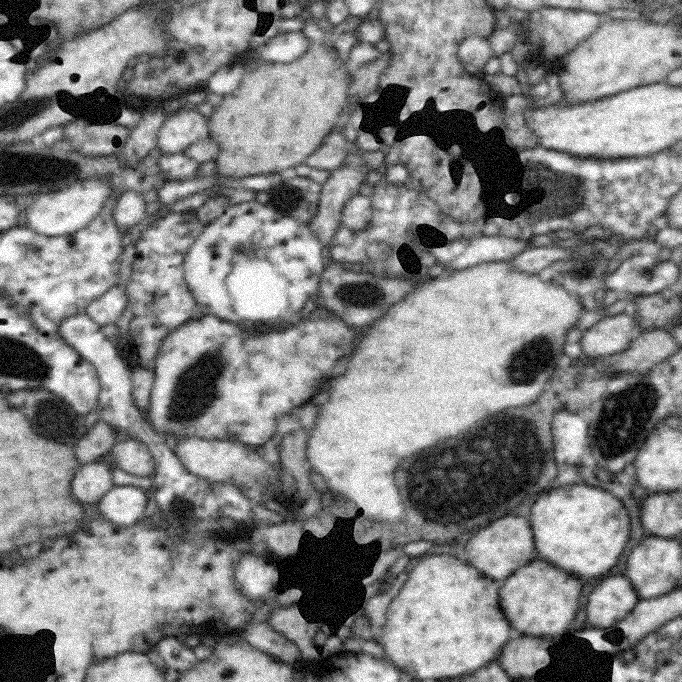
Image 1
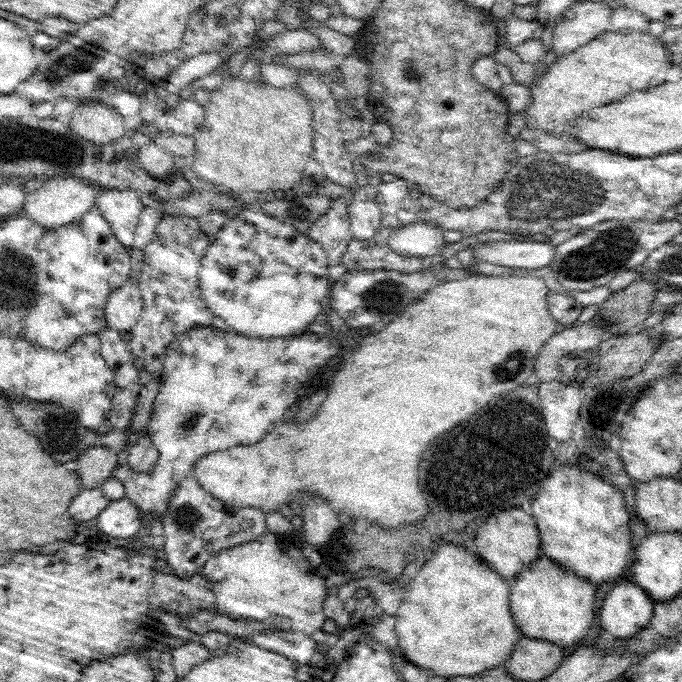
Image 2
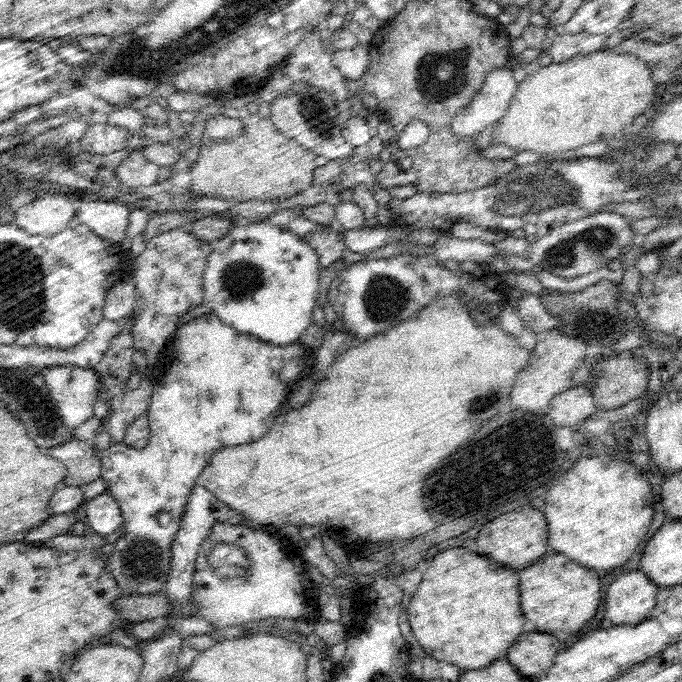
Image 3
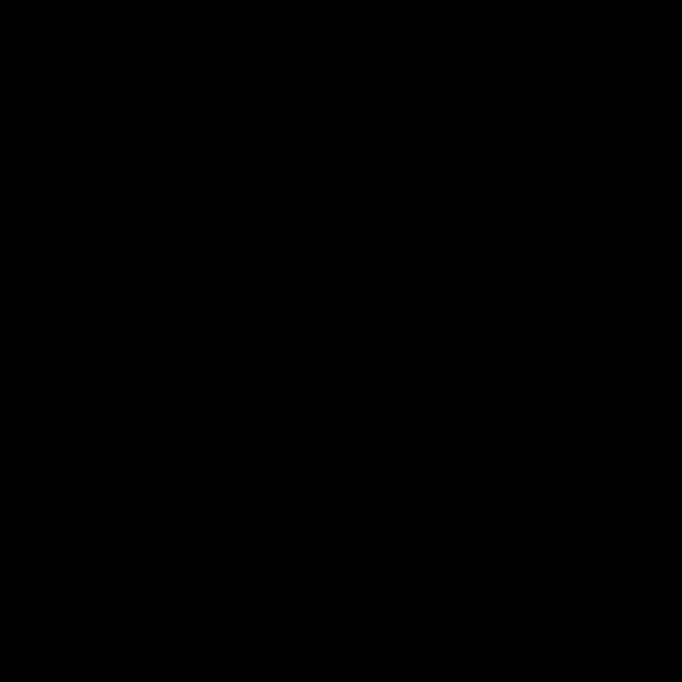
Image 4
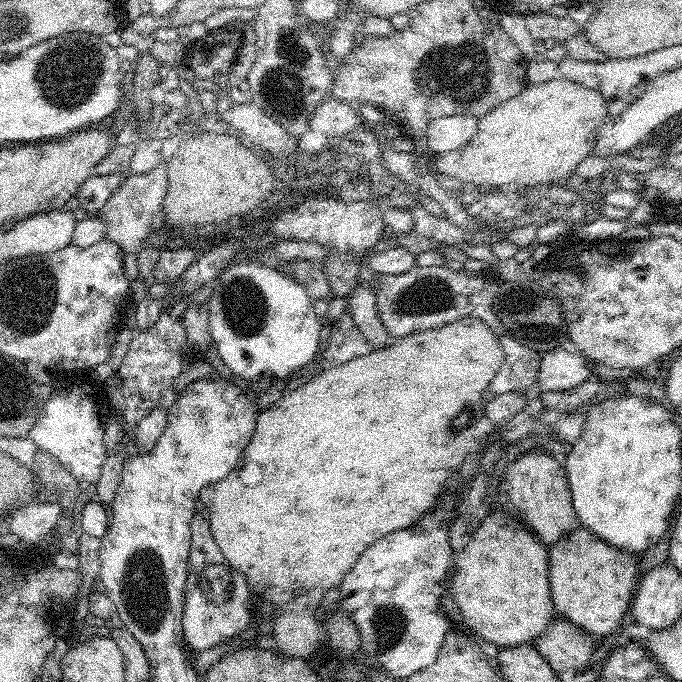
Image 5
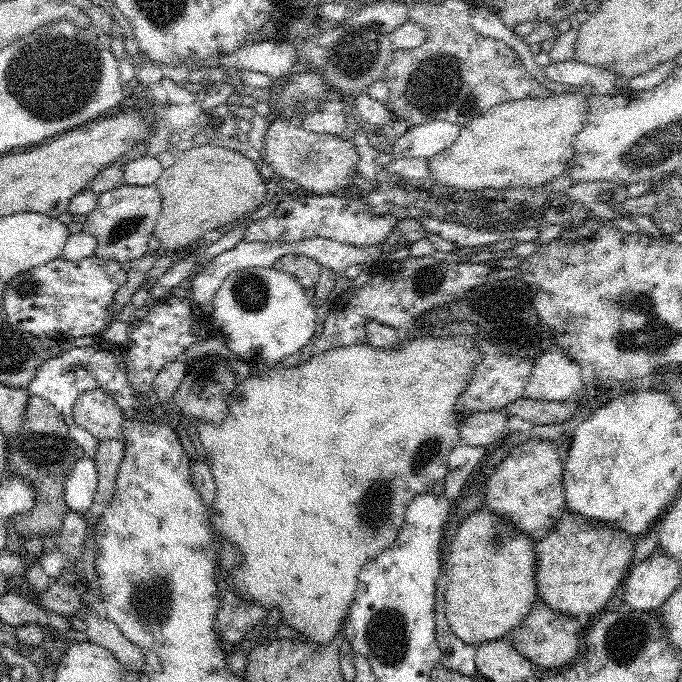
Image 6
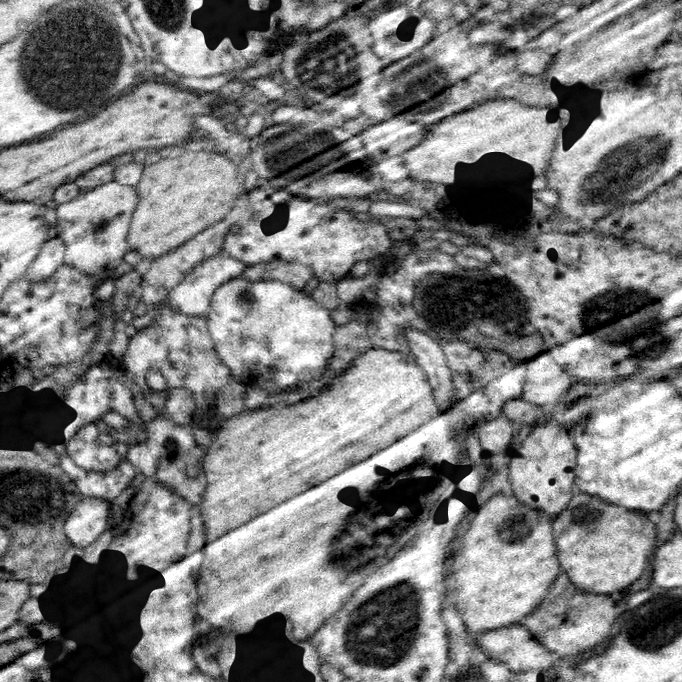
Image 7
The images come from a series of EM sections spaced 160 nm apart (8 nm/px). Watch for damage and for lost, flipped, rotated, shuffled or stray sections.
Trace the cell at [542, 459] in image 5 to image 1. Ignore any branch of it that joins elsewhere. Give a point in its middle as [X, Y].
[500, 549]

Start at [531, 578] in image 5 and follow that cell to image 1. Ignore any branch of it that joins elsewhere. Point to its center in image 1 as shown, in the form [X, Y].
[446, 621]

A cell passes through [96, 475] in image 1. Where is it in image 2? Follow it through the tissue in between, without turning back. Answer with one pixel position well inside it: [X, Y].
[89, 504]

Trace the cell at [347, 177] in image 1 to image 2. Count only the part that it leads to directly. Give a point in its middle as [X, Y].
[333, 233]

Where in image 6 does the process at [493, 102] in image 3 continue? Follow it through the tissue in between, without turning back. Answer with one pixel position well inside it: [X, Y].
[427, 140]

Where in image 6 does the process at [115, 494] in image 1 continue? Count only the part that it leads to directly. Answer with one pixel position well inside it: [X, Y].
[78, 491]

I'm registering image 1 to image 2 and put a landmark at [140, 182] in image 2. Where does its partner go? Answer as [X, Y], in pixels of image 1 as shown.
[140, 190]

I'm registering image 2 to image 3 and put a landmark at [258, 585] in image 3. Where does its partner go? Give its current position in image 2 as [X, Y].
[256, 597]

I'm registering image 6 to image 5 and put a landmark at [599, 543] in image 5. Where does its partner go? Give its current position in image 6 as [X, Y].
[581, 542]

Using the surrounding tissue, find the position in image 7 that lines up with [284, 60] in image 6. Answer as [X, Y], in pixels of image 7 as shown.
[268, 63]

